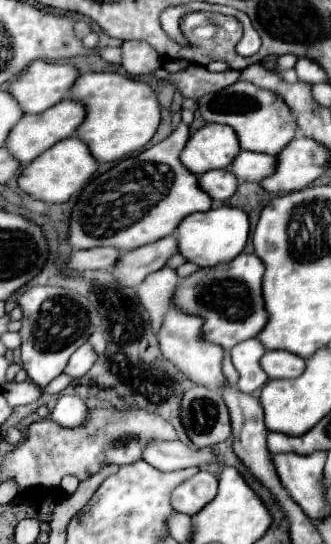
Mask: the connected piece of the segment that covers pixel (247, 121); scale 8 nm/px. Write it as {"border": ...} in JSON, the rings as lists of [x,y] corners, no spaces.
{"border":[[[236,82],[220,92],[202,96],[198,100],[198,110],[204,122],[218,122],[218,124],[232,126],[240,140],[240,148],[250,150],[250,152],[276,154],[294,138],[296,128],[298,128],[294,116],[290,114],[282,98],[278,98],[270,90],[256,88],[250,82]]]}

